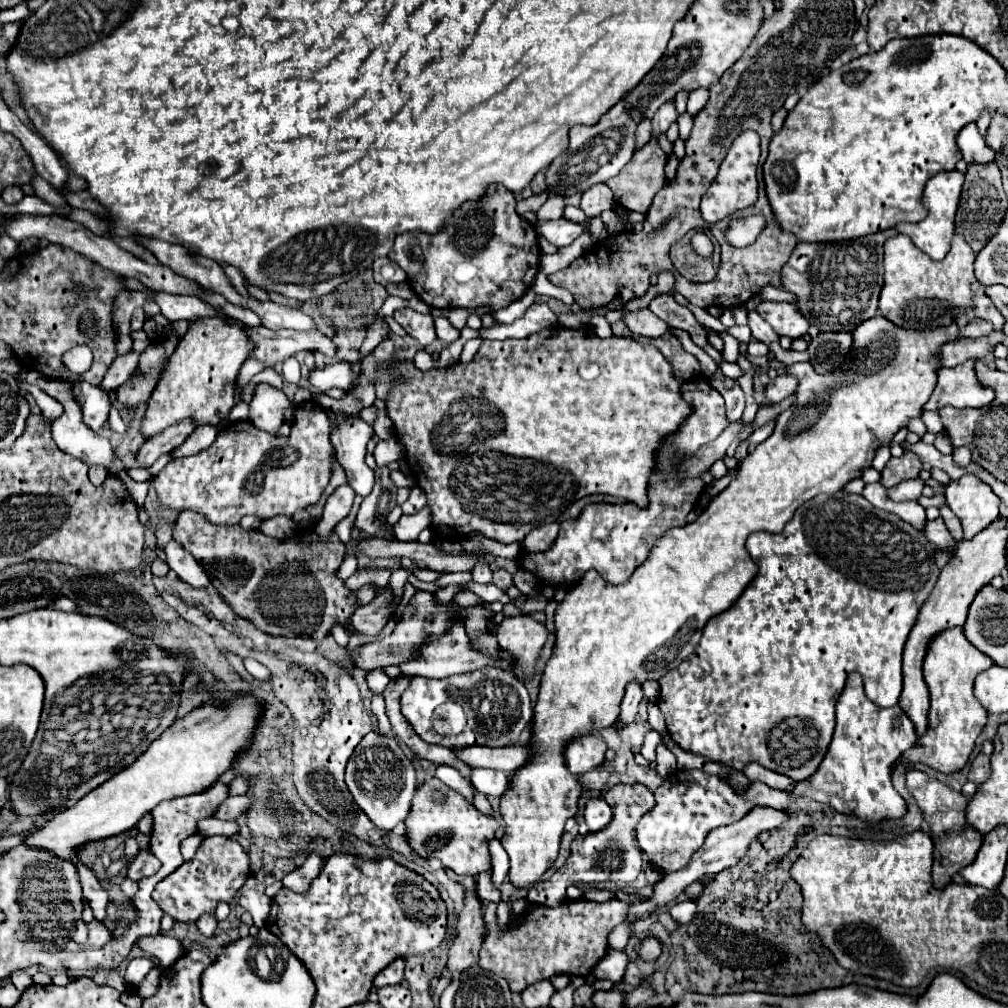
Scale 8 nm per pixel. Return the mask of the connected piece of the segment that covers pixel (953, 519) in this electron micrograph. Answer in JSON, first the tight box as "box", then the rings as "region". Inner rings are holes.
{"box":[939,505,964,542],"region":[[[944,505],[939,508],[940,516],[943,518],[950,534],[956,542],[963,540],[964,534],[959,519],[954,515],[951,509]]]}

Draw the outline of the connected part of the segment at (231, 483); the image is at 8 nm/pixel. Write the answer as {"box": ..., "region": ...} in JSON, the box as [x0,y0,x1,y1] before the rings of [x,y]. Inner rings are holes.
{"box":[152,401,336,525],"region":[[[312,401],[296,405],[295,422],[286,440],[256,429],[250,421],[230,423],[206,451],[168,463],[152,485],[164,507],[202,513],[212,525],[238,525],[244,515],[256,515],[262,521],[276,515],[292,517],[298,509],[314,505],[332,477],[336,457],[328,433],[330,421]],[[297,415],[304,421],[296,419]]]}

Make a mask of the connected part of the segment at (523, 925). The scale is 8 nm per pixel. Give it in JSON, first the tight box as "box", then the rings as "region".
{"box":[480,899,628,993],"region":[[[610,899],[606,903],[596,901],[564,901],[558,907],[542,907],[530,903],[528,911],[512,925],[500,929],[496,919],[496,907],[484,909],[486,935],[480,949],[480,965],[486,971],[504,977],[514,993],[522,993],[526,987],[550,979],[554,975],[580,975],[592,973],[594,965],[608,951],[610,931],[622,923],[628,915],[628,903]]]}

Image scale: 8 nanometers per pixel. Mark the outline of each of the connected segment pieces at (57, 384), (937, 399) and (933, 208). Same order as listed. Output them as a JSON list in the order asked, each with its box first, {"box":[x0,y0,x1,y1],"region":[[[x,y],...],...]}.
[{"box":[37,373,116,467],"region":[[[41,373],[37,375],[37,378],[41,376],[44,377],[44,384],[37,386],[51,397],[54,397],[57,401],[59,400],[58,402],[62,404],[64,409],[62,415],[54,419],[51,424],[52,439],[54,439],[54,443],[58,445],[58,449],[64,451],[64,453],[68,453],[68,455],[72,455],[72,457],[76,457],[76,459],[80,459],[80,461],[84,461],[84,463],[90,465],[90,467],[92,467],[92,465],[108,467],[108,465],[116,459],[116,455],[114,455],[114,451],[112,451],[108,439],[106,439],[106,437],[100,437],[100,435],[92,431],[82,421],[81,407],[72,394],[73,383],[63,379],[52,379]]]},{"box":[924,359,994,411],"region":[[[974,359],[956,365],[938,369],[938,383],[924,405],[924,411],[938,411],[940,407],[952,405],[958,409],[966,407],[986,407],[994,399],[994,391],[978,383],[974,375]]]},{"box":[896,171,964,261],"region":[[[942,171],[938,175],[934,175],[934,179],[930,179],[926,183],[924,189],[924,205],[928,209],[928,215],[924,221],[920,223],[898,223],[896,229],[904,235],[908,235],[914,245],[918,249],[922,249],[928,257],[932,257],[934,261],[944,259],[944,255],[950,249],[950,239],[954,235],[954,215],[956,215],[956,207],[958,207],[958,197],[960,197],[960,189],[964,183],[964,175],[960,171]]]}]

